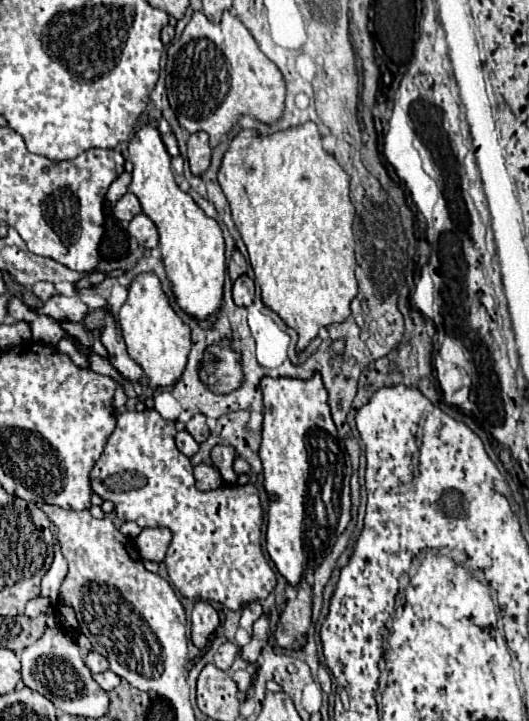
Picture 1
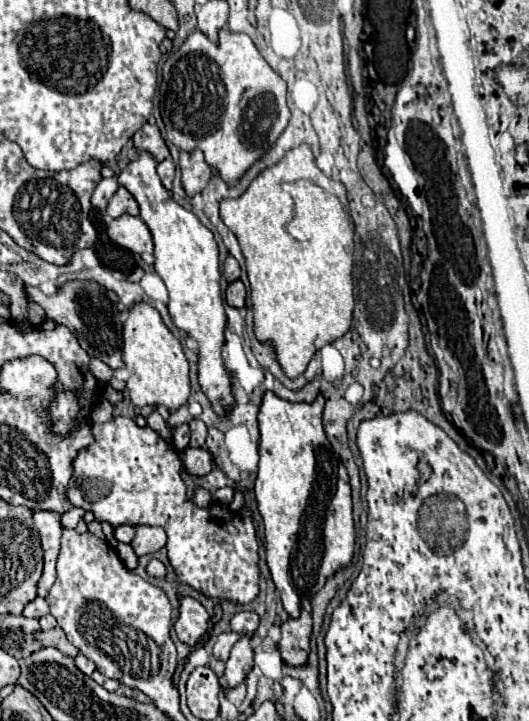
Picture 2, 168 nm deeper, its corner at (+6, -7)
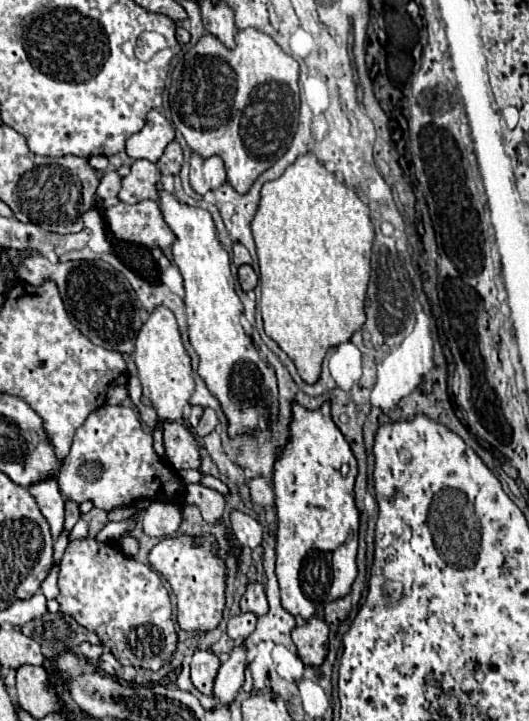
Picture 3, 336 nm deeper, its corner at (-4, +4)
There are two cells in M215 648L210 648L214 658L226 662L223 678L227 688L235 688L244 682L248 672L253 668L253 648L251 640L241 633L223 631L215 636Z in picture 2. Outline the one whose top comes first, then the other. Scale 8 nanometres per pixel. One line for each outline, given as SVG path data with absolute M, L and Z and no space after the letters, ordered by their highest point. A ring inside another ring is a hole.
M223 631L222 634L215 636L215 648L210 648L210 651L214 655L214 658L226 662L229 659L231 649L233 645L236 644L242 638L241 633L232 632L232 631Z
M242 636L231 649L229 659L226 660L223 678L227 688L235 688L244 682L248 672L253 668L253 648L251 640Z

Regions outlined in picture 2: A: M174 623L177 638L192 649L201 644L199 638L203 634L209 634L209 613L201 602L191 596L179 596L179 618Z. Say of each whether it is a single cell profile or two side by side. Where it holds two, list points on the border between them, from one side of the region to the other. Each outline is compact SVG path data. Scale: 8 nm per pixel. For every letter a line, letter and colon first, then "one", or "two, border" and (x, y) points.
A: one

